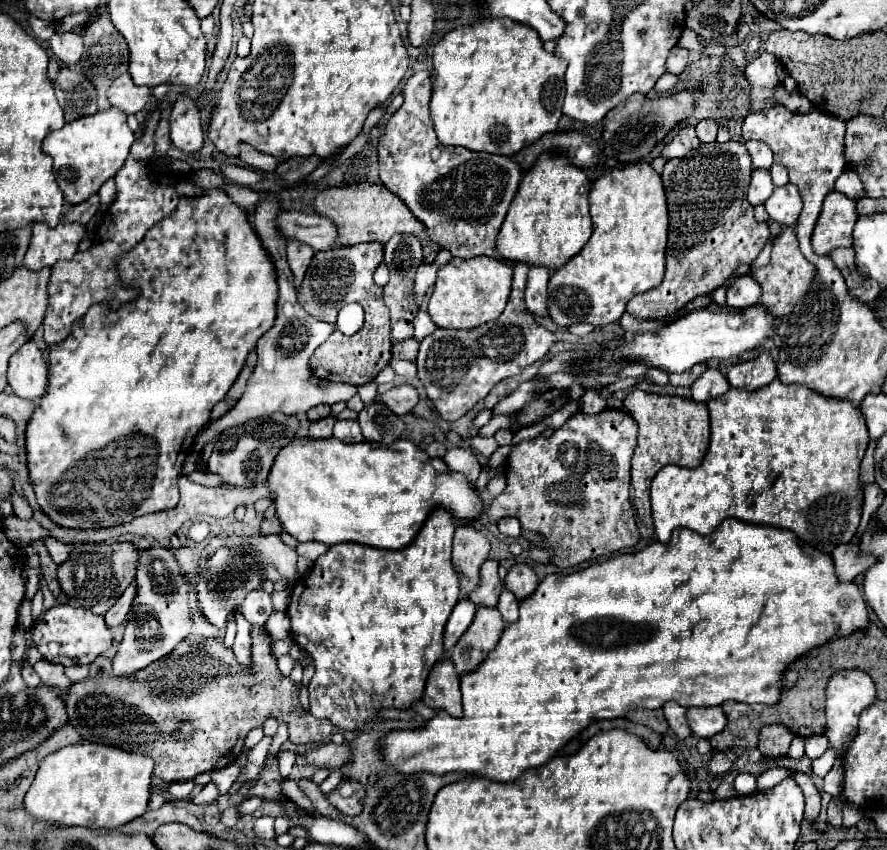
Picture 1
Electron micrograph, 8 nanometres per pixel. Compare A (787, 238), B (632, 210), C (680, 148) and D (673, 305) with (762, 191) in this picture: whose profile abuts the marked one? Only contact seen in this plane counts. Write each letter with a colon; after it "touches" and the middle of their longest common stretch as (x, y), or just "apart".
A: apart
B: apart
C: apart
D: touches (747, 190)

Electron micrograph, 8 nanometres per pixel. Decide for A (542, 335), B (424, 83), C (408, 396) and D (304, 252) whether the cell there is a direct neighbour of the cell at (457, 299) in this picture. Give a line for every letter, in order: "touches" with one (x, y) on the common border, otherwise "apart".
A: touches (485, 321)
B: touches (476, 255)
C: apart
D: apart

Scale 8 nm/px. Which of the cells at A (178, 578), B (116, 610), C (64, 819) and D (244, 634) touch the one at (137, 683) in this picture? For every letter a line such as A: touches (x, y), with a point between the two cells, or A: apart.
A: touches (149, 663)
B: apart
C: touches (125, 751)
D: touches (250, 652)

